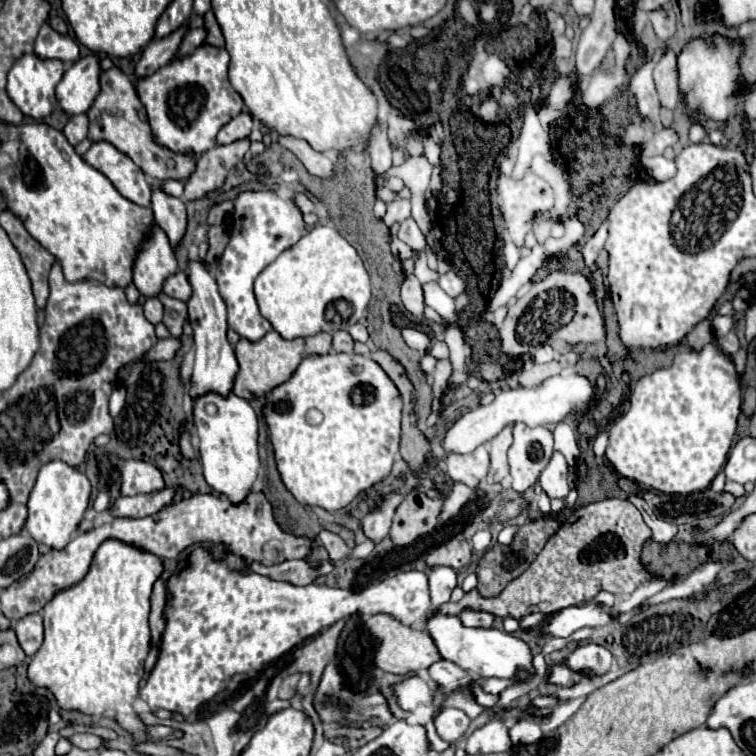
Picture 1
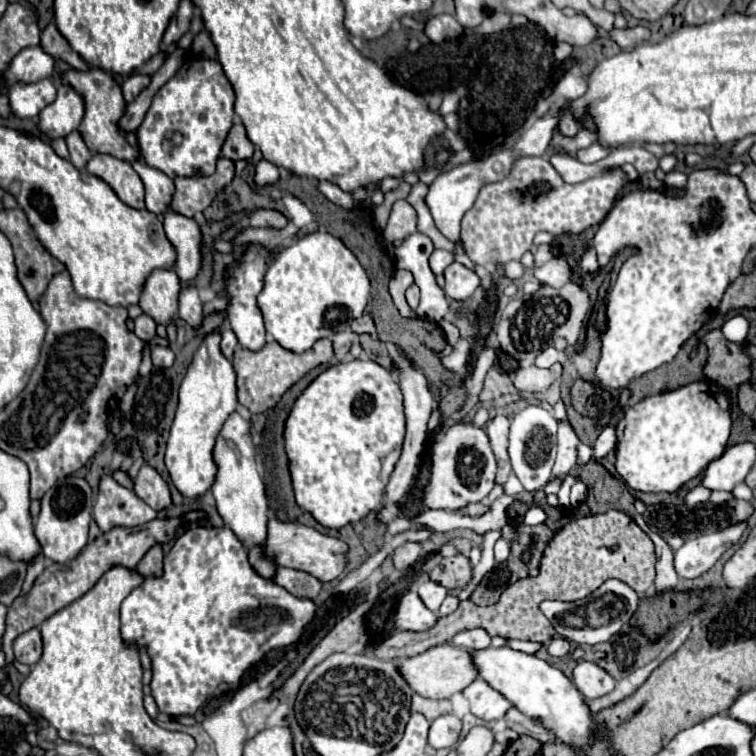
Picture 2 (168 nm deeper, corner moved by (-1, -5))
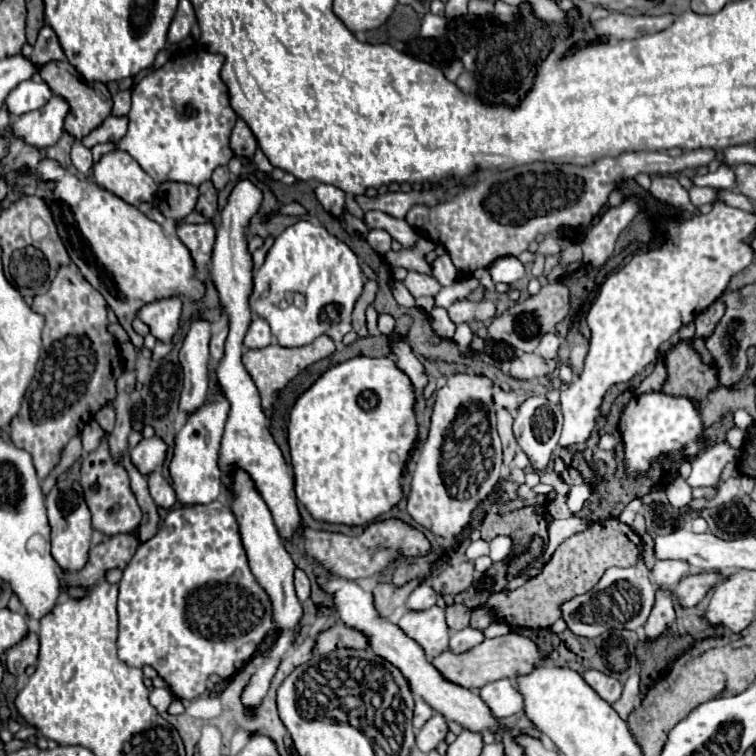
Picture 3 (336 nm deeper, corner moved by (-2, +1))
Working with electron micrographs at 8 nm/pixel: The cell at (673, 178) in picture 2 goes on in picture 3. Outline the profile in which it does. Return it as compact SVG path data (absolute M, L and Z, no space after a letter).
M720 165L714 173L692 177L692 181L698 187L714 187L714 189L722 189L722 191L734 189L734 173L732 173L732 167L728 167L728 165Z

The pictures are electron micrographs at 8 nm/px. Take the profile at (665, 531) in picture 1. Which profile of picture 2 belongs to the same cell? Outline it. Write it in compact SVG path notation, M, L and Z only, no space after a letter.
M637 515L635 523L655 543L655 553L657 553L657 577L655 577L655 585L657 585L657 593L663 593L667 589L677 589L677 573L675 573L675 567L673 567L673 549L669 547L669 543L659 533L649 529L649 525L643 521L643 517Z

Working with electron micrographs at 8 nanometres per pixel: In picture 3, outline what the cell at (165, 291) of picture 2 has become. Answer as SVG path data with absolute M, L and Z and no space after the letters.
M170 297L142 307L138 317L150 327L150 333L158 341L170 341L178 331L180 311L182 311L182 301L178 297Z

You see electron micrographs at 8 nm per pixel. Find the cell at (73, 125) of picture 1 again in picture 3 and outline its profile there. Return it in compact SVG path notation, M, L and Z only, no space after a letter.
M78 141L74 143L70 157L72 157L74 167L76 167L80 173L86 173L86 171L92 167L92 153L90 153L90 149L82 147Z

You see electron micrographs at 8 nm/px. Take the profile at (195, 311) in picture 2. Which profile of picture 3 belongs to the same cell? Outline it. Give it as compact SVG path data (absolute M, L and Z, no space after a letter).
M208 321L192 323L178 355L184 369L184 389L180 395L180 409L186 415L198 411L208 397L210 389L208 343L210 343L210 323Z

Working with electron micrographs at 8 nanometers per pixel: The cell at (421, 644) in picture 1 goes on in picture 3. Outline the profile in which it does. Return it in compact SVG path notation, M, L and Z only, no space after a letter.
M508 633L496 639L484 639L478 647L462 655L450 655L450 651L446 651L438 655L438 659L434 659L432 663L452 683L458 683L466 689L480 689L486 683L492 683L496 679L516 679L520 675L528 675L544 661L546 661L546 655L540 651L540 647L532 639L518 633Z

